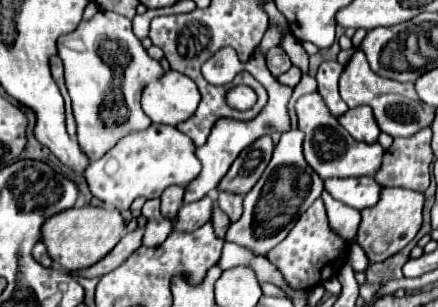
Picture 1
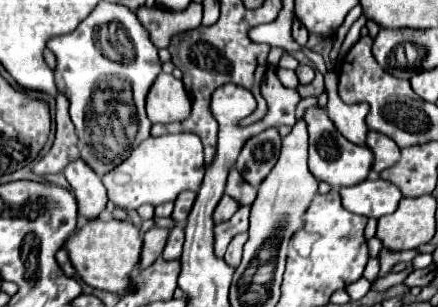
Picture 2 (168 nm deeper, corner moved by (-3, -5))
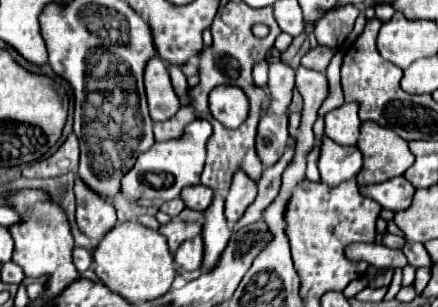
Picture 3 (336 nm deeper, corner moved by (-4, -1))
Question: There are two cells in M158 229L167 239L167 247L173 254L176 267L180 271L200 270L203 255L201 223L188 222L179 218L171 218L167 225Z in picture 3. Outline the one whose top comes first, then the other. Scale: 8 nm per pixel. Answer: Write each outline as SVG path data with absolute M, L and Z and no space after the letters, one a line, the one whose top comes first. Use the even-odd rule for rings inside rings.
M179 217L171 218L167 225L161 225L159 228L159 233L167 239L168 249L174 254L183 241L201 236L202 225L198 222L185 221L182 217Z
M193 238L183 241L178 246L178 250L174 252L173 258L176 267L180 271L194 271L200 270L203 255L203 243L201 238Z

